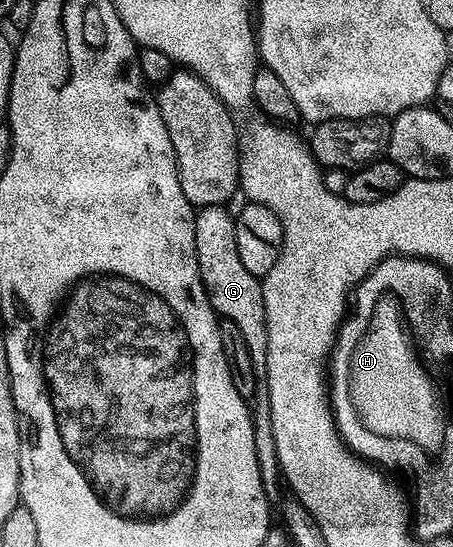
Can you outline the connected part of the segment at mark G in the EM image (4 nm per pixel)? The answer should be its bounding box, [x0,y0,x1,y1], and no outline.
[194,204,268,378]

